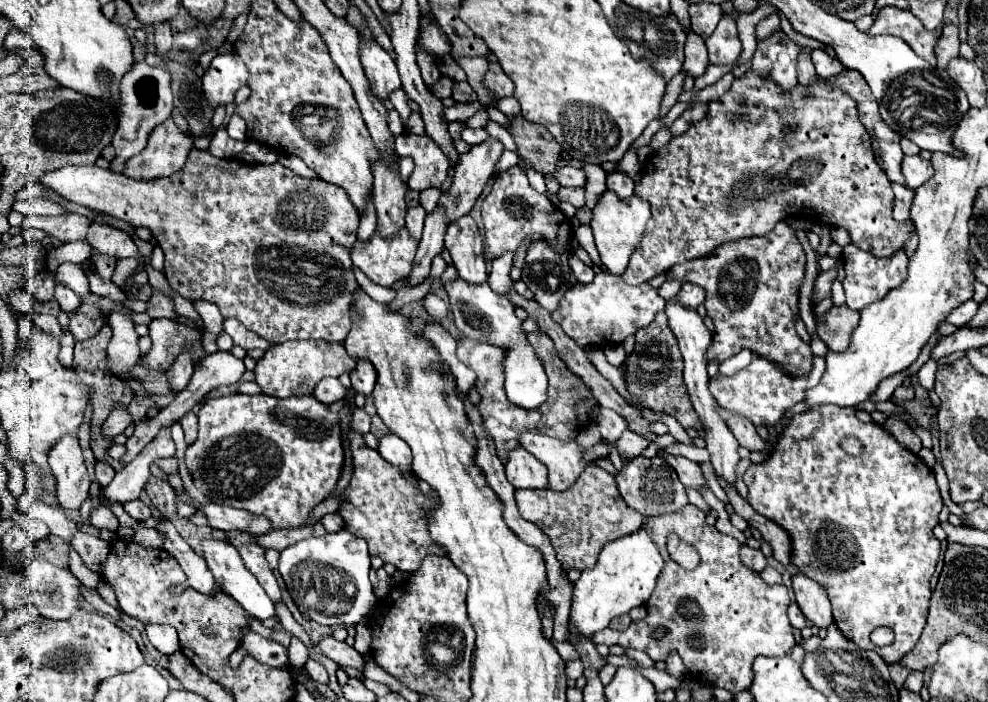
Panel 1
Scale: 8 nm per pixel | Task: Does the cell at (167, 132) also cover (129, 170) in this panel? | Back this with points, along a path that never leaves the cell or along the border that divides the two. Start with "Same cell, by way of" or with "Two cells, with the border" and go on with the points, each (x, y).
Same cell, by way of (156, 160)

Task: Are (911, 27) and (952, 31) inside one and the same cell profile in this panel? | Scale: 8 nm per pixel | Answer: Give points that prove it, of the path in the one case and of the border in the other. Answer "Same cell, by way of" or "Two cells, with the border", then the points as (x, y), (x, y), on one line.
Two cells, with the border (936, 67), (935, 44), (937, 44), (937, 40), (939, 40), (939, 38), (941, 37), (944, 25)

